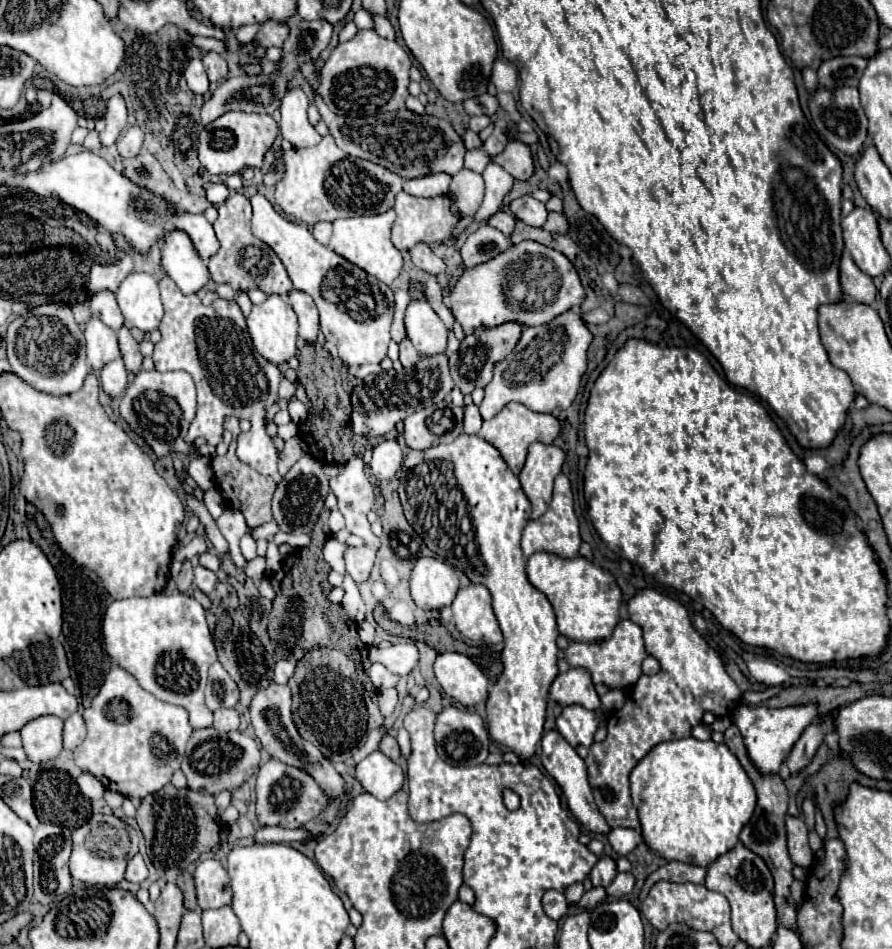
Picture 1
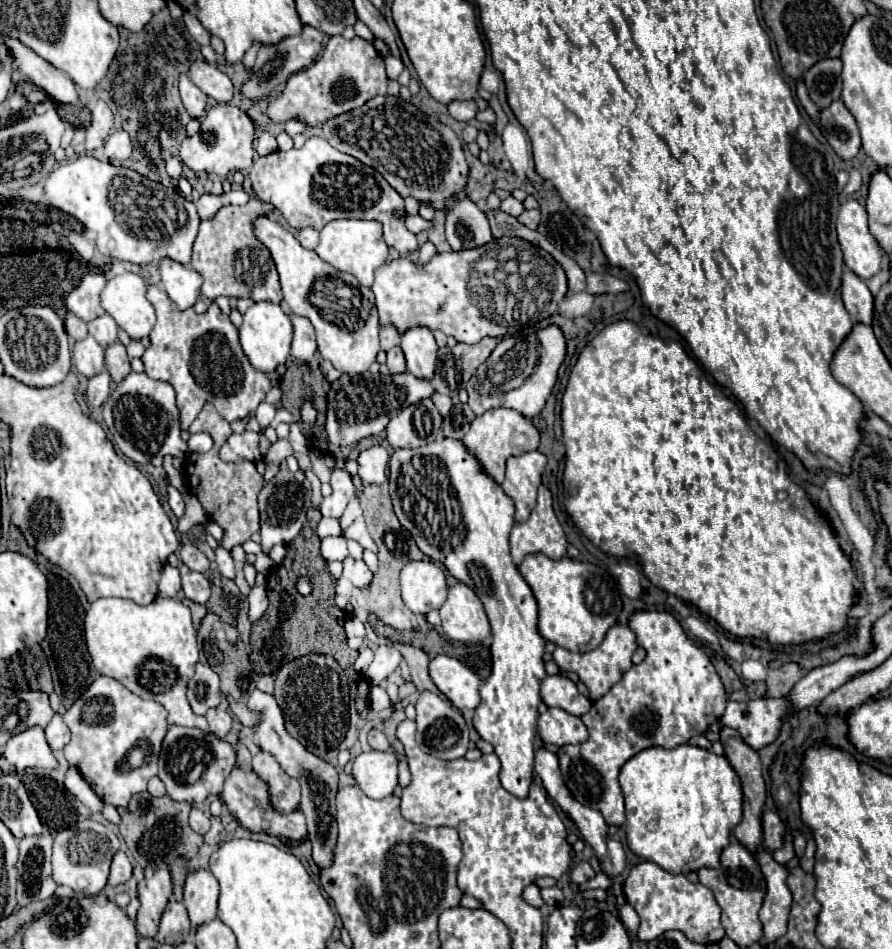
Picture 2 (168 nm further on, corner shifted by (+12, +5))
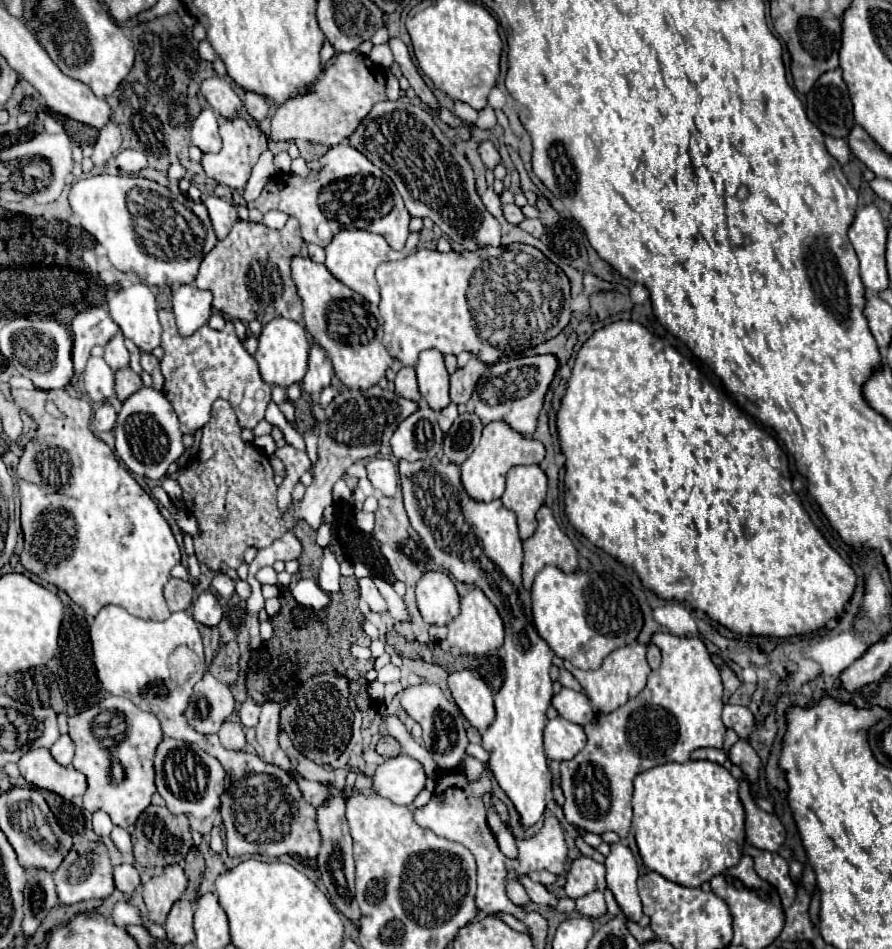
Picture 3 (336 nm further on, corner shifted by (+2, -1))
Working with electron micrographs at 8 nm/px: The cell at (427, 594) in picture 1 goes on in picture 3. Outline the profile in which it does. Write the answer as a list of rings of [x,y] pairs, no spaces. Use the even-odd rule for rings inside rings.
[[[427,572],[417,582],[417,606],[427,624],[443,626],[459,614],[459,594],[445,572]]]

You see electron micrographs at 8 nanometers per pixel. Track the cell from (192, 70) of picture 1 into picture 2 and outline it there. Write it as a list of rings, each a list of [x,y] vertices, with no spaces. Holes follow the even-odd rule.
[[[183,72],[179,76],[179,92],[181,92],[181,100],[185,104],[185,110],[189,112],[191,118],[201,118],[205,114],[207,108],[207,94],[203,94],[189,78],[187,72]]]

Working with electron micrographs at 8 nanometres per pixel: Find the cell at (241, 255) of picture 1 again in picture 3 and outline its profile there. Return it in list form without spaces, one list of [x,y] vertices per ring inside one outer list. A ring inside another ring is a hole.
[[[289,218],[283,230],[271,230],[265,224],[239,220],[231,228],[229,236],[225,240],[219,240],[215,248],[203,258],[195,286],[201,290],[209,290],[213,294],[213,308],[227,314],[227,318],[231,320],[241,320],[241,322],[259,320],[261,324],[267,324],[269,320],[275,318],[289,318],[293,322],[301,322],[303,318],[301,298],[297,296],[297,286],[293,284],[291,278],[291,260],[293,256],[299,256],[301,244],[303,238],[295,218]]]

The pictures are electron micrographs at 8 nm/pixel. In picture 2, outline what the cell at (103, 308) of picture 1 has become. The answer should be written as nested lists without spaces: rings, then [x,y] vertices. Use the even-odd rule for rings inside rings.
[[[103,314],[95,320],[89,322],[89,334],[103,346],[107,348],[117,340],[117,324],[109,314]]]

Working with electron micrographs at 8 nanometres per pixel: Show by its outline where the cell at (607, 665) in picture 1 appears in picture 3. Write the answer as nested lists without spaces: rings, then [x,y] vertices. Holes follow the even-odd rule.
[[[631,644],[631,646],[625,646],[625,648],[619,648],[619,650],[611,652],[605,658],[605,662],[599,670],[581,670],[581,668],[575,668],[567,660],[565,660],[565,668],[577,678],[577,682],[585,690],[587,698],[591,700],[593,712],[595,714],[609,714],[609,712],[617,710],[621,704],[625,704],[627,700],[631,700],[633,696],[637,696],[645,688],[647,676],[651,672],[645,654],[647,654],[647,646]]]

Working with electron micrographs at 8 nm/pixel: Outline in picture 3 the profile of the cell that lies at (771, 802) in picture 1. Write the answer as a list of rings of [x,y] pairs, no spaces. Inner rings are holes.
[[[739,738],[739,742],[731,746],[727,756],[729,756],[731,764],[739,766],[743,770],[743,774],[753,782],[753,788],[757,788],[757,776],[759,776],[761,760],[759,760],[757,752],[751,748],[751,744],[747,740]]]

